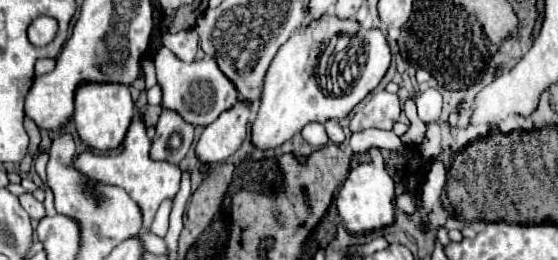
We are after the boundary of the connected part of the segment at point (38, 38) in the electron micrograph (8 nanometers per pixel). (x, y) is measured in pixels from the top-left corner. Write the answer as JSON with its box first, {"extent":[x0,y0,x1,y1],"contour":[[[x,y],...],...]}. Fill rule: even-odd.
{"extent":[28,17,58,47],"contour":[[[38,17],[38,21],[34,21],[30,25],[30,29],[28,29],[28,39],[34,45],[44,47],[56,37],[56,31],[58,31],[56,19],[52,19],[52,17]]]}

